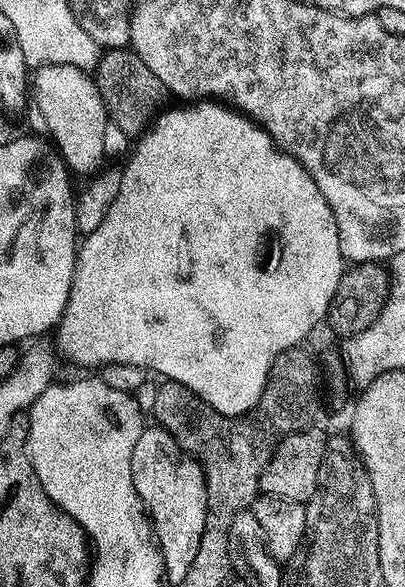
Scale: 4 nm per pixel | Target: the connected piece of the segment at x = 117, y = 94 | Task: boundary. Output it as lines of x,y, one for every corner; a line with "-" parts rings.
129,47
108,48
97,63
95,78
110,124
125,135
140,136
165,107
167,92
163,81
159,81
159,77
155,77
155,73
151,73
151,69
147,69
147,65
143,65
143,61

